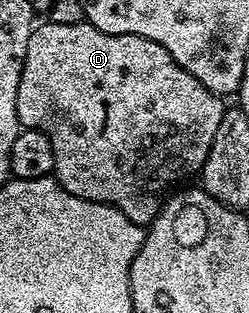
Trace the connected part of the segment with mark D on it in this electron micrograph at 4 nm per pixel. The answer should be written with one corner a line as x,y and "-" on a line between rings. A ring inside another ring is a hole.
86,20
74,25
73,23
46,23
36,24
29,35
29,43
23,60
21,83
17,87
17,115
19,124
24,129
36,129
49,135
49,143
53,143
53,159
55,160
54,180
69,195
77,195
86,201
96,201
102,205
112,205
122,211
126,217
133,219
133,223
147,227
159,216
161,196
174,190
186,177
191,177
202,170
205,159
209,155
209,147
213,147
213,139
217,135
217,127
221,127
221,119
225,112
224,98
218,93
209,91
185,67
181,67
161,47
161,43
153,43
153,39
145,39
141,35
109,35
105,31
97,31
97,27
87,24

